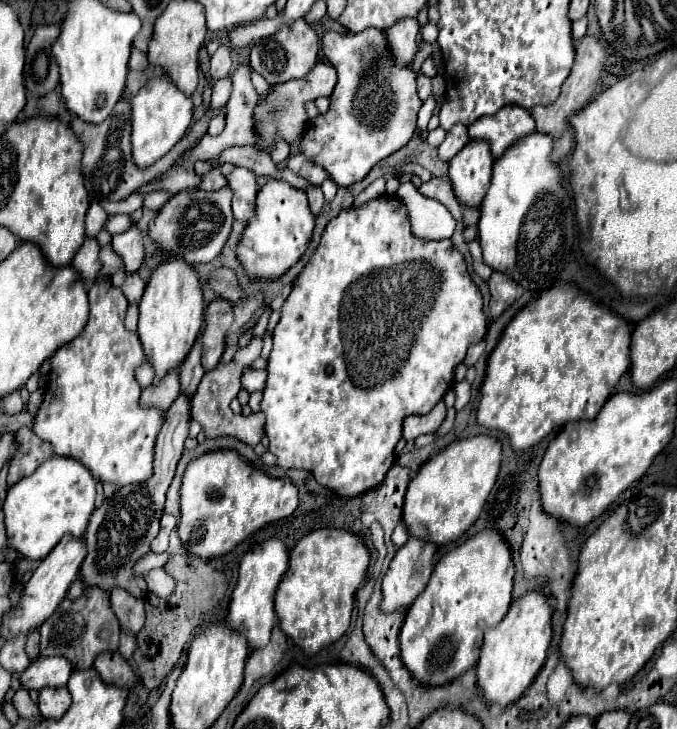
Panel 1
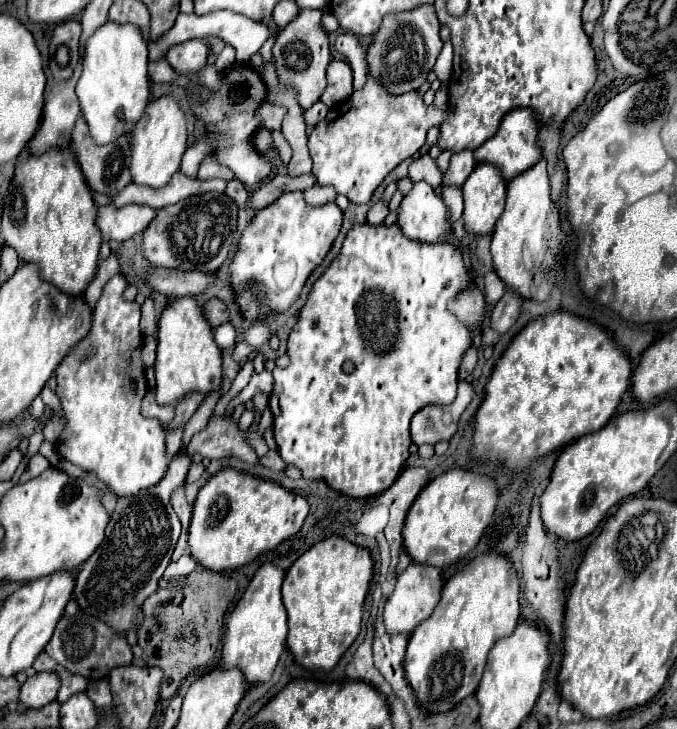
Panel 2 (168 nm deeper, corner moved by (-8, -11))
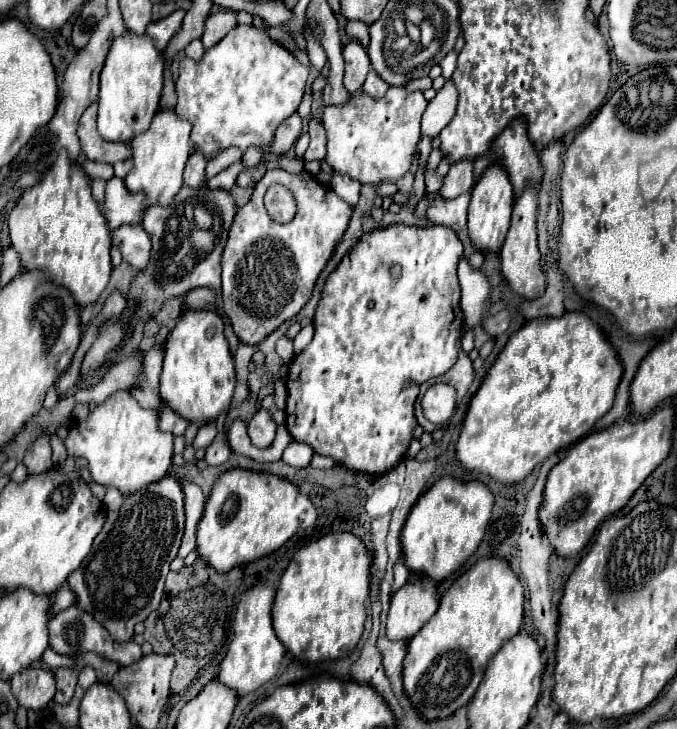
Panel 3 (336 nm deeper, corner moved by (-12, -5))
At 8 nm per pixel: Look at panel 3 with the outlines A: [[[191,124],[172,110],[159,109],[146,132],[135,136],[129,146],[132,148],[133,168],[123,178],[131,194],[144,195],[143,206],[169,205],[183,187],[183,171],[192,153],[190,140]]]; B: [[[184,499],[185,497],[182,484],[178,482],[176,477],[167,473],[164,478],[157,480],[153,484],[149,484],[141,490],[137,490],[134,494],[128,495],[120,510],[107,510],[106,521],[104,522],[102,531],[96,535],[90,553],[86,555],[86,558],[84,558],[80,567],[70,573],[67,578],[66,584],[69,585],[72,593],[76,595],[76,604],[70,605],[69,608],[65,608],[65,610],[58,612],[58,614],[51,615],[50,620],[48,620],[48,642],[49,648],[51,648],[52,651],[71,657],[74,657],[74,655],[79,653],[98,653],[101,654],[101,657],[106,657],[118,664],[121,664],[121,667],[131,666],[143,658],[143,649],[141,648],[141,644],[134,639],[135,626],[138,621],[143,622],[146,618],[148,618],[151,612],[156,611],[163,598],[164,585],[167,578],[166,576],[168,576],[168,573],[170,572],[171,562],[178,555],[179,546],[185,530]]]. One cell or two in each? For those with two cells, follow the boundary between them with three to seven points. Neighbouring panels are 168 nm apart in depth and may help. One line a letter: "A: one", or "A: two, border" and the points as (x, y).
A: one
B: two, border (74, 605), (82, 607), (91, 613), (116, 641), (122, 642), (133, 638)

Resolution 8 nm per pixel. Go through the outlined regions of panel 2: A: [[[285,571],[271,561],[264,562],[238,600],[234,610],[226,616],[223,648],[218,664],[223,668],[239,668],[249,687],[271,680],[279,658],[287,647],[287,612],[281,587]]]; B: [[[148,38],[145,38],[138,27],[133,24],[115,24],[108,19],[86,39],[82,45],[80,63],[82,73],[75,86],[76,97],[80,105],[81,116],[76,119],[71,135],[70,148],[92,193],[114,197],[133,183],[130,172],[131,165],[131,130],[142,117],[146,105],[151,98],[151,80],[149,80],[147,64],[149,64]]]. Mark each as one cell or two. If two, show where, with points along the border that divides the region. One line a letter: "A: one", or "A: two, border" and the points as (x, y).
A: one
B: two, border (81, 115), (95, 143), (105, 144), (113, 141), (125, 132), (130, 133)

